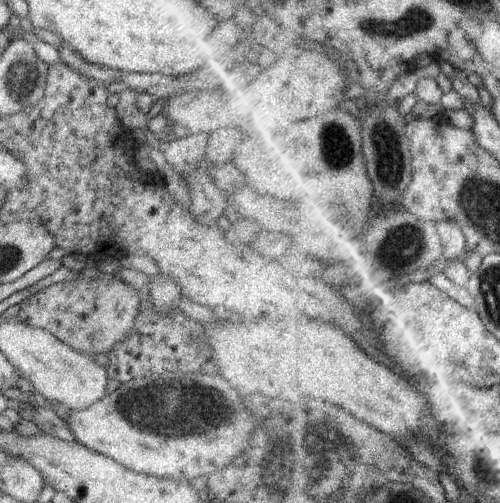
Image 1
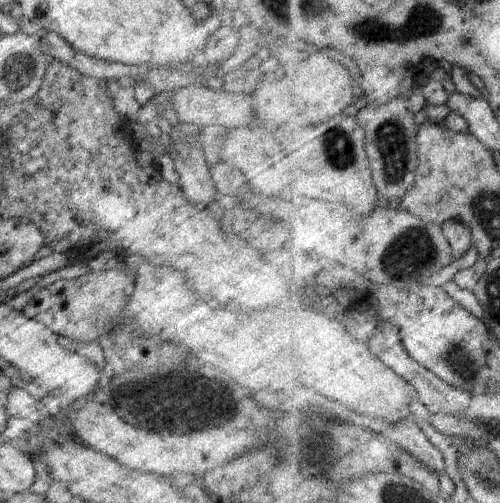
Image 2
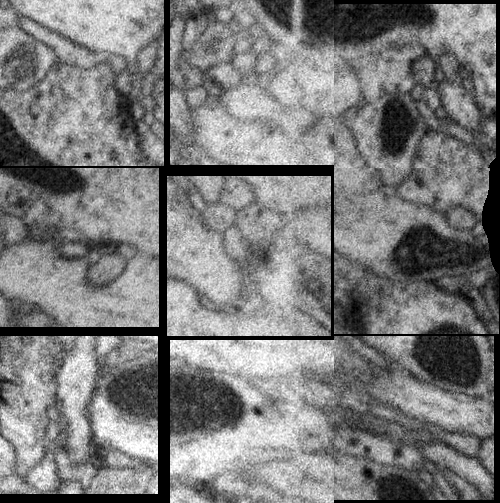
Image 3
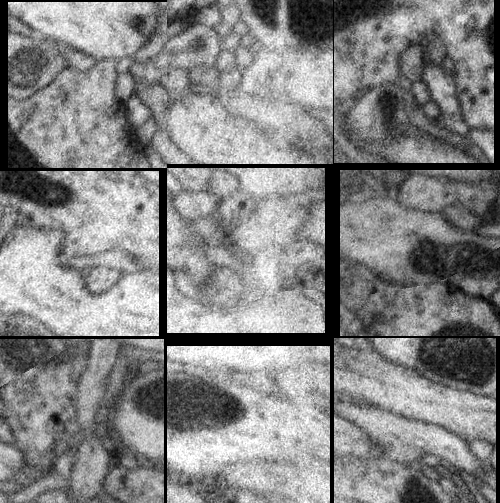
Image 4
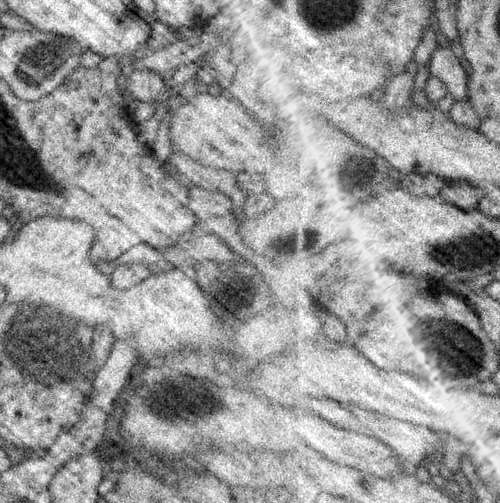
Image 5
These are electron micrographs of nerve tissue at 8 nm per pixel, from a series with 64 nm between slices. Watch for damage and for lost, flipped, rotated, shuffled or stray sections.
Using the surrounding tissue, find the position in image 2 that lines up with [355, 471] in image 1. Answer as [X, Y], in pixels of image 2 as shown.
[351, 466]

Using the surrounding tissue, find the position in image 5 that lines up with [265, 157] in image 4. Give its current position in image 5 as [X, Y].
[280, 163]

